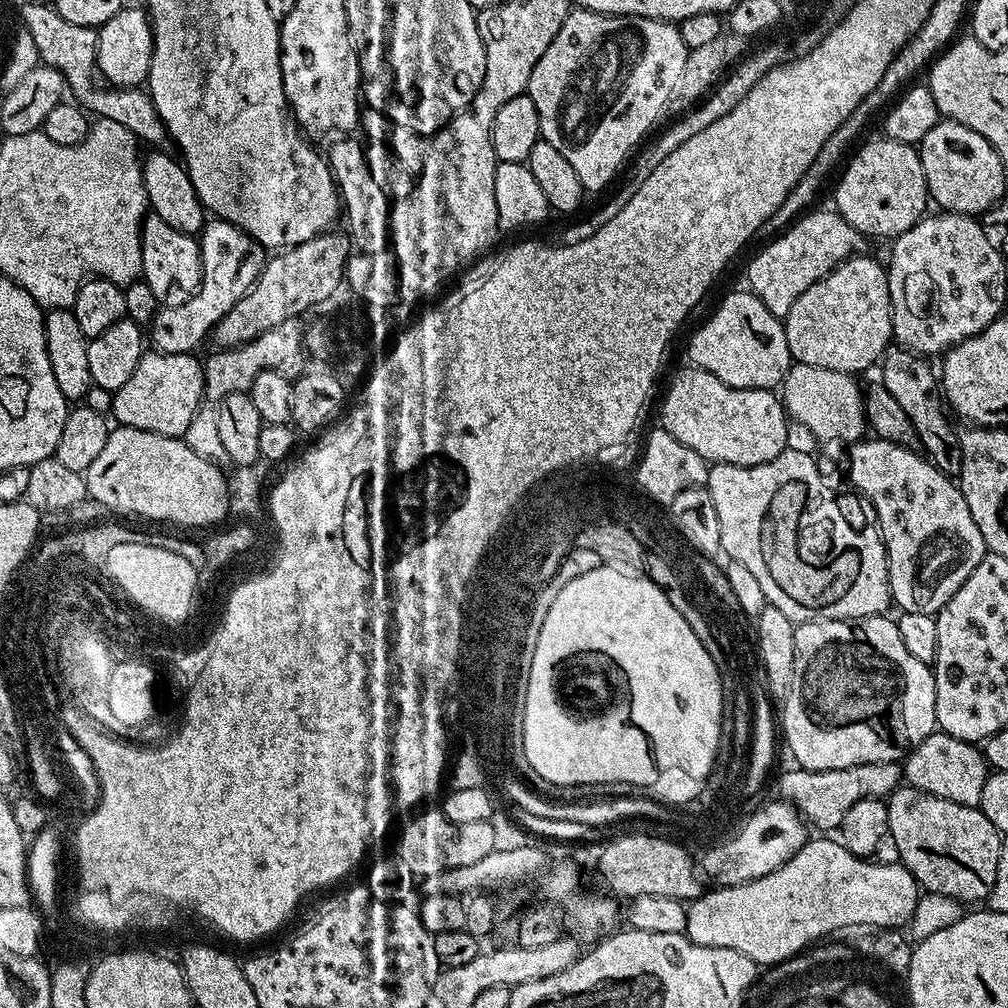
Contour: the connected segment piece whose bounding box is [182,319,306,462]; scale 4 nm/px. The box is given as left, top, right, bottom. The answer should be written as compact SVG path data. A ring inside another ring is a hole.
M299 319L278 322L266 334L258 334L245 344L239 344L237 348L225 348L216 350L209 360L204 364L204 400L200 409L196 412L196 417L190 422L190 426L183 434L183 439L196 452L201 452L209 460L217 462L225 459L221 441L218 434L217 405L225 396L235 392L247 393L251 389L254 378L266 370L274 370L278 374L295 378L305 371L306 353L304 351L304 330L305 325Z

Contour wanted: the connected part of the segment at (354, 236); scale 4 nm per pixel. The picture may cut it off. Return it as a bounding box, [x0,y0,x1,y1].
[326,136,392,253]

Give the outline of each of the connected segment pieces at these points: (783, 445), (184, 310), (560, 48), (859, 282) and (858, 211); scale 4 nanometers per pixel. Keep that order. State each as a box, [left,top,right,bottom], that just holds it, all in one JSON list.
[[659,366,790,468],[150,218,266,354],[526,6,689,193],[782,255,894,374],[834,139,930,238]]

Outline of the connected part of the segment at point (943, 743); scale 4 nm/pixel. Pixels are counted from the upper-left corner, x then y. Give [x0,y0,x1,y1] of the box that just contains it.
[902,730,990,806]

